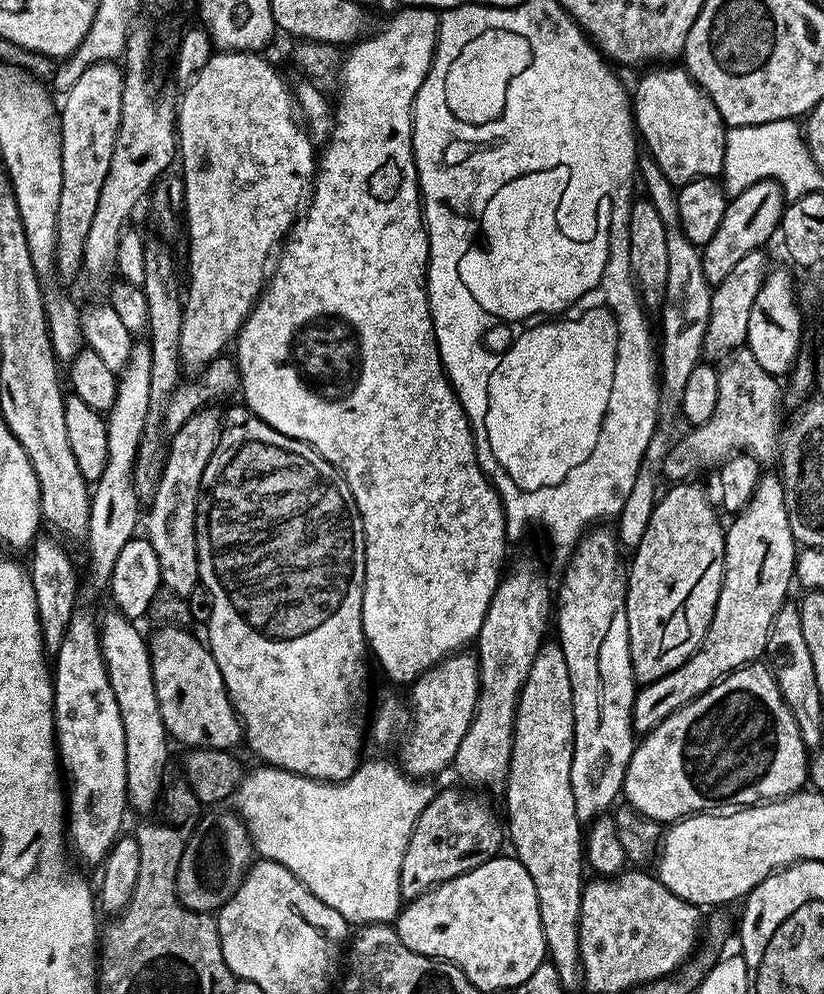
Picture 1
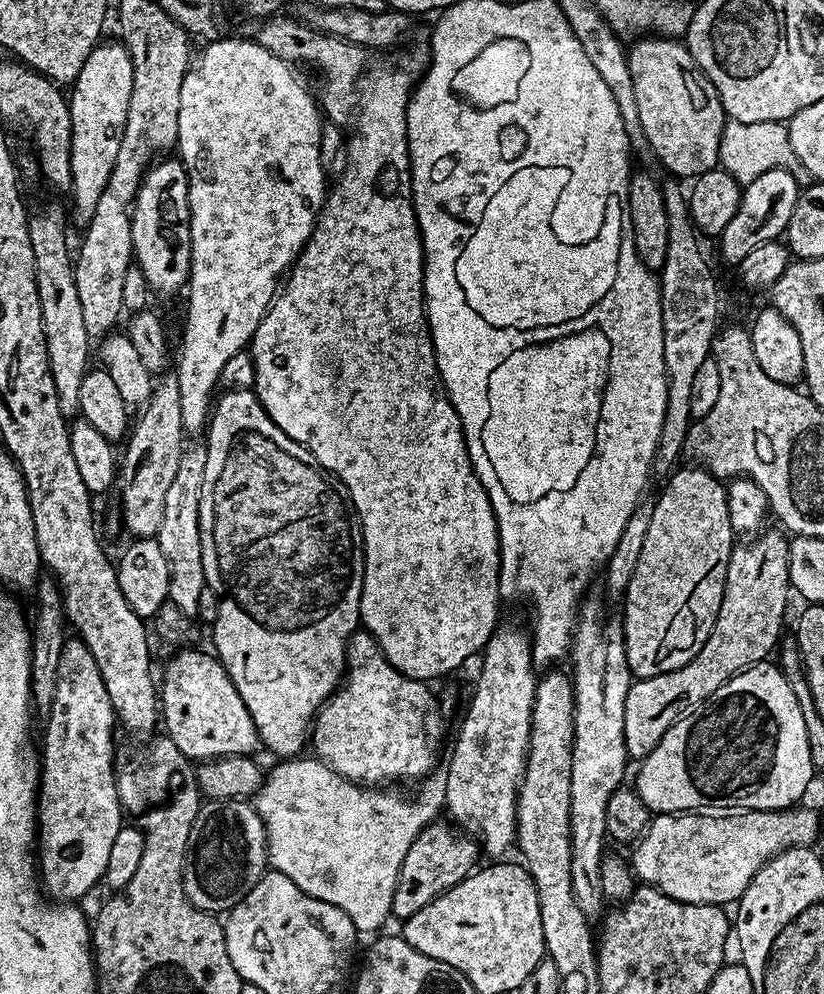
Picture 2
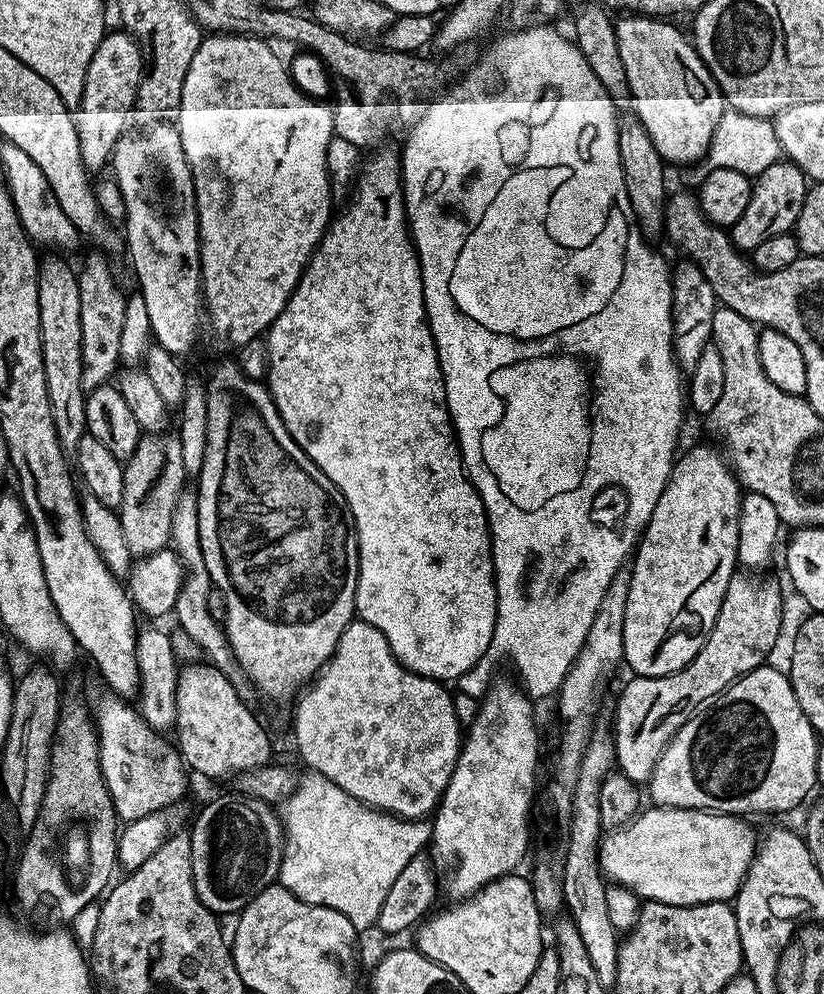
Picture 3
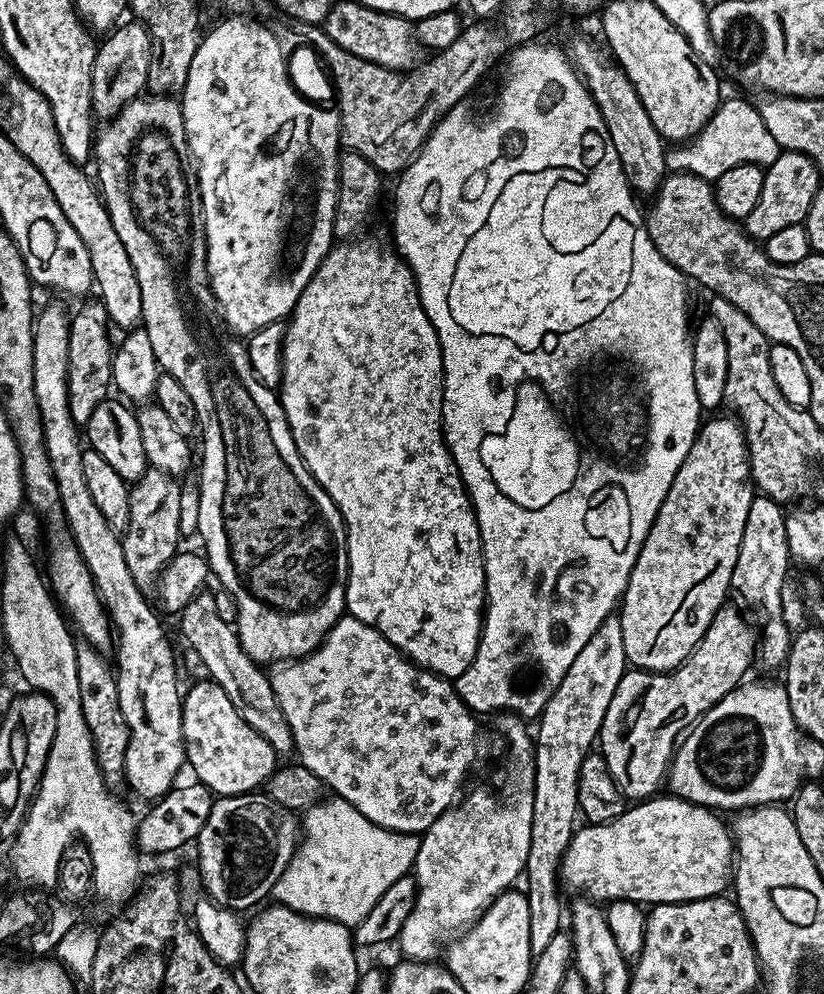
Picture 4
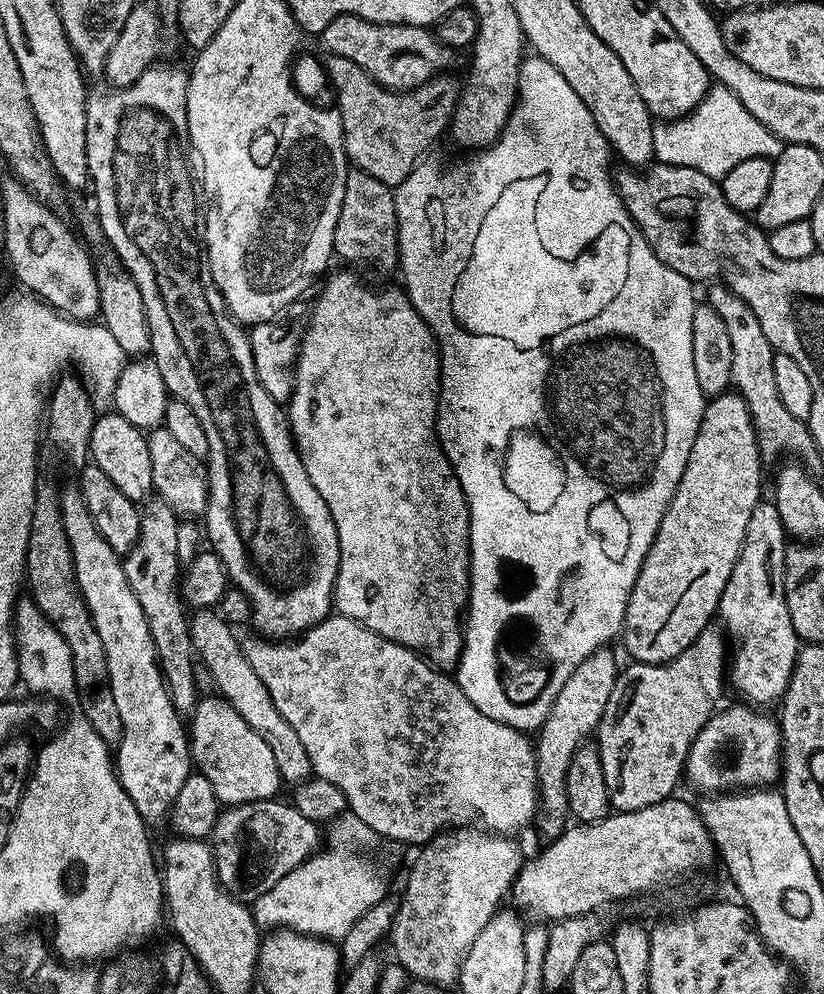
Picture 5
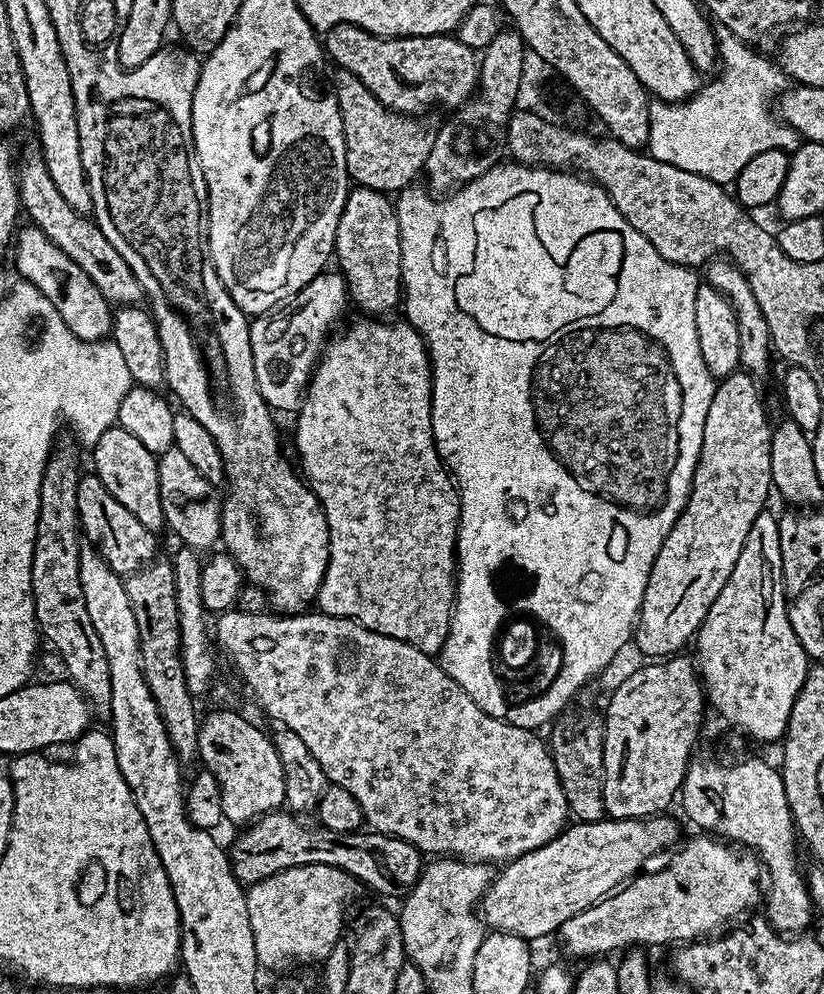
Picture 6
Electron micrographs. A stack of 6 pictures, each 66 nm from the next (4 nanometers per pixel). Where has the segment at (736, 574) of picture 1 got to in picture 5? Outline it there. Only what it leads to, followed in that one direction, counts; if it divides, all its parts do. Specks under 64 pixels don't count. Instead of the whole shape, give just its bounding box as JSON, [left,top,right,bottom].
[598,626,726,812]

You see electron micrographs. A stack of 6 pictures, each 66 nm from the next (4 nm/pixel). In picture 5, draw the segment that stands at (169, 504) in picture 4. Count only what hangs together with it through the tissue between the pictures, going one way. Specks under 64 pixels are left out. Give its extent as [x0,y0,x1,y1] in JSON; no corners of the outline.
[123,498,198,714]

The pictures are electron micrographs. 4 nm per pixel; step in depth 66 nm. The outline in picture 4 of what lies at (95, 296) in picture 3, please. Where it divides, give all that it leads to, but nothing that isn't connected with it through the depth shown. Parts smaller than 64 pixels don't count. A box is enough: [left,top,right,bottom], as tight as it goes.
[68,298,114,426]

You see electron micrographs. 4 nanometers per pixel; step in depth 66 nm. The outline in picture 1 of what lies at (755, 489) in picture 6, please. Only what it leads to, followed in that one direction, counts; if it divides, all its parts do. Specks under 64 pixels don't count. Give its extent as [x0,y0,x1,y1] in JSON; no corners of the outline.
[626,482,725,685]

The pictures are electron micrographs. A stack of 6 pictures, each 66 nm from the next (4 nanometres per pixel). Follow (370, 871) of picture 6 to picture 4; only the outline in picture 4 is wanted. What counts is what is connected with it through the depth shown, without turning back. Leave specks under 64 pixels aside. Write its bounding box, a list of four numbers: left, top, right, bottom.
[194,791,301,910]

